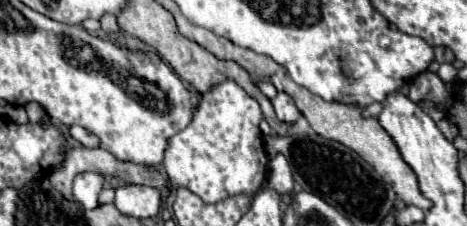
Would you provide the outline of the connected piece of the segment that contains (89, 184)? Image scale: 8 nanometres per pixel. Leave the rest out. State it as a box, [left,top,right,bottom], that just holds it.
[74,171,104,209]

